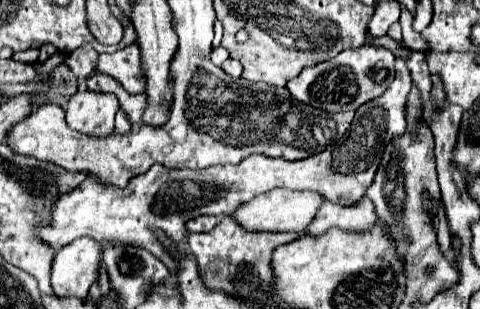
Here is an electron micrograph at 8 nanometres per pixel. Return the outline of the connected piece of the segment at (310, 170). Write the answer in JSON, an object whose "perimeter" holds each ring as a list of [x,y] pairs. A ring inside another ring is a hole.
{"perimeter":[[[398,57],[394,83],[382,97],[356,109],[354,121],[344,141],[308,159],[286,161],[270,159],[266,155],[250,155],[238,165],[214,165],[200,171],[176,171],[164,165],[152,165],[152,169],[132,179],[132,183],[128,183],[124,189],[116,189],[116,185],[100,185],[100,181],[94,177],[88,177],[74,191],[60,195],[58,203],[52,207],[52,225],[42,227],[38,235],[54,249],[64,247],[78,237],[136,245],[148,249],[170,269],[170,273],[176,273],[176,261],[172,261],[172,253],[164,253],[164,245],[156,241],[156,229],[168,233],[168,237],[180,245],[189,235],[186,223],[190,219],[198,215],[230,215],[232,209],[238,209],[242,203],[274,187],[288,187],[296,191],[310,189],[340,205],[356,203],[362,199],[362,195],[366,195],[366,189],[370,187],[380,165],[382,151],[390,143],[392,135],[406,131],[404,105],[410,89],[410,71],[404,59]],[[158,193],[160,203],[156,203]]]}

